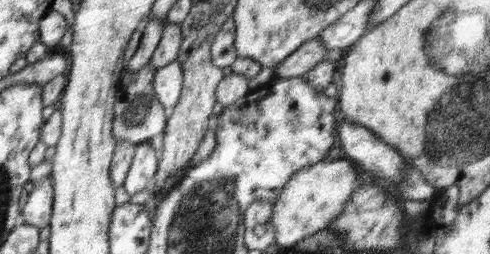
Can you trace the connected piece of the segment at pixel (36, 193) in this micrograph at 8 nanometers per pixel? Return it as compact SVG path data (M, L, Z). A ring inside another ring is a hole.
M46 178L39 184L31 186L22 222L31 226L45 227L50 224L54 201L52 178Z

